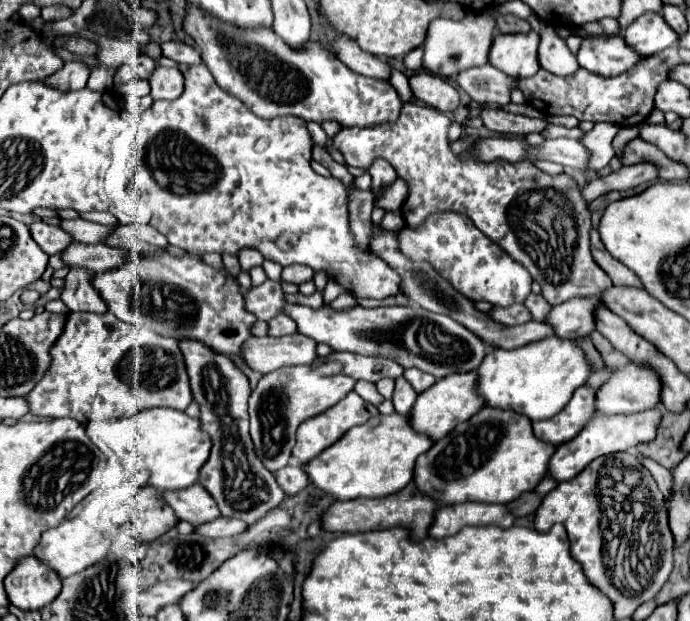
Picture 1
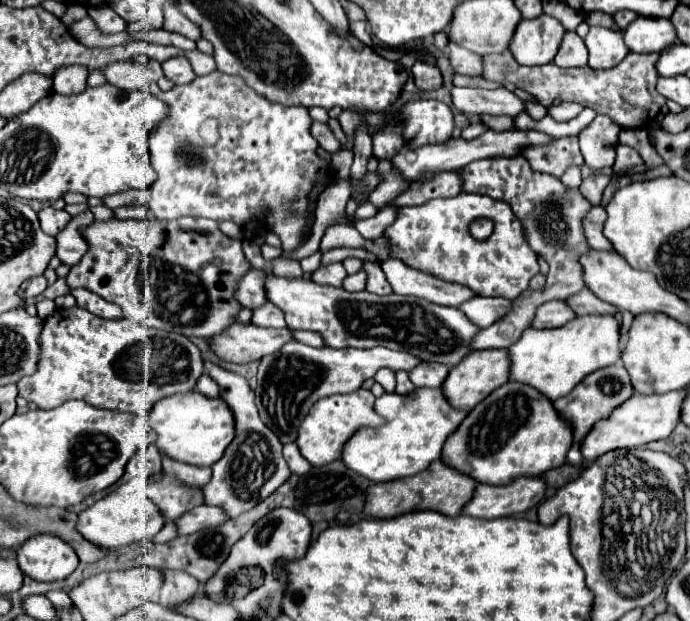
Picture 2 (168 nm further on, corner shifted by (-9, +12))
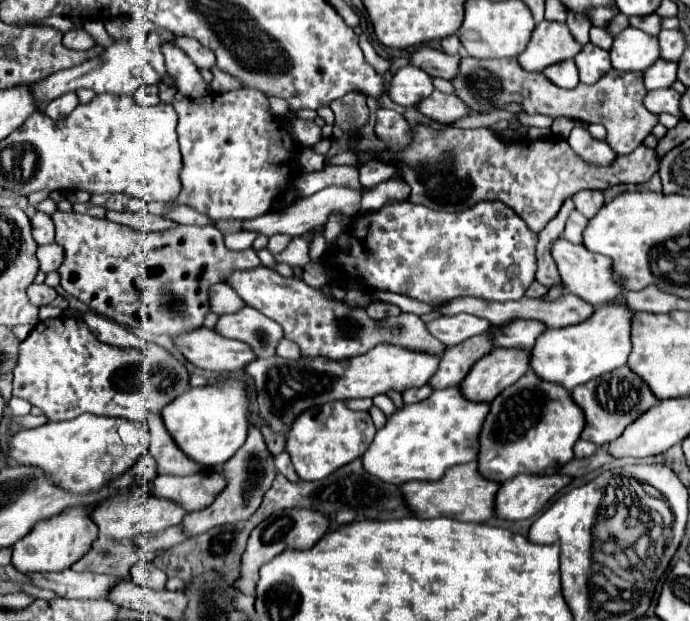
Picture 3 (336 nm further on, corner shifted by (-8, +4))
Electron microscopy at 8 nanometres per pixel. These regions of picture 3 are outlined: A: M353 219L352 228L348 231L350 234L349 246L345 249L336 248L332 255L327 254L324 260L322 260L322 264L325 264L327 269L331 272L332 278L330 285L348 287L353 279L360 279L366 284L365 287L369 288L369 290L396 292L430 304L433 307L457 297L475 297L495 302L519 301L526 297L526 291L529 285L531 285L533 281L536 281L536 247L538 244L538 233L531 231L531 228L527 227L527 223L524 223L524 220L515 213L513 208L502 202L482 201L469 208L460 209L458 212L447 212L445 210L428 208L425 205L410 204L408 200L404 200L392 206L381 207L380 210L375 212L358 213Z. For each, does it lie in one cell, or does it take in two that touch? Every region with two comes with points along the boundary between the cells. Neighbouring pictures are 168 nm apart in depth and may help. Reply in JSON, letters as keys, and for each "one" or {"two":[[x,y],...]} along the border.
{"A":"one"}

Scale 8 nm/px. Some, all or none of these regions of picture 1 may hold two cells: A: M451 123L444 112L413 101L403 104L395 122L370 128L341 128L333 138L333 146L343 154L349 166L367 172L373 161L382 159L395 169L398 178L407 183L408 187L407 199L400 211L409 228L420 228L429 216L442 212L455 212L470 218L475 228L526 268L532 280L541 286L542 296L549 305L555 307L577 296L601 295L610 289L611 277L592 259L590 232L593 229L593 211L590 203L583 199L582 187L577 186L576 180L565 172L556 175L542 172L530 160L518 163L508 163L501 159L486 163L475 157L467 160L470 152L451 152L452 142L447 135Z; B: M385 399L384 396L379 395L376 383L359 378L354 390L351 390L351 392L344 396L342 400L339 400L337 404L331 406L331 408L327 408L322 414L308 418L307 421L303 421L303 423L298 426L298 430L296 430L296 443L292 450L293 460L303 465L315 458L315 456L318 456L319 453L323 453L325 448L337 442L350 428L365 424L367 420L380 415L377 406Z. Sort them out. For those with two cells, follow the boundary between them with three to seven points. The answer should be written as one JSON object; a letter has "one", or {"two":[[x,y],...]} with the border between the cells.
{"A":"one","B":{"two":[[354,389],[364,399],[376,406]]}}

